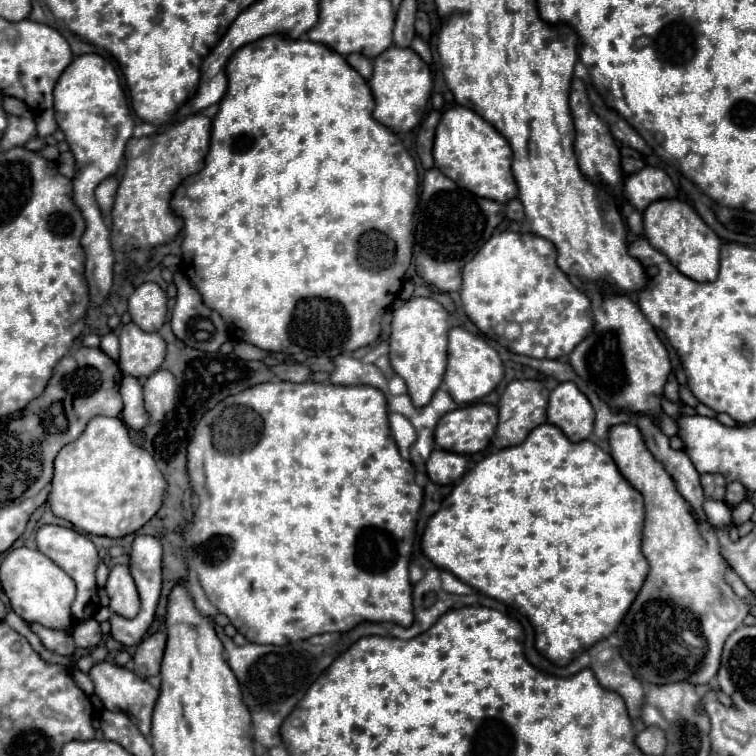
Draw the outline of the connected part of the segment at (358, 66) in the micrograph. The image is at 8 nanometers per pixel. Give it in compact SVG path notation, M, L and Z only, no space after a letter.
M349 54L347 56L347 62L365 78L369 80L371 74L373 74L373 58L367 58L363 54Z

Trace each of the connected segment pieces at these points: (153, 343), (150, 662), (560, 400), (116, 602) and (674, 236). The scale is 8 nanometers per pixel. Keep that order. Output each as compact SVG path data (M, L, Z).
M125 324L119 332L121 358L119 368L123 374L135 378L153 374L159 370L165 358L165 340L157 332L143 332L135 324Z
M155 632L141 640L133 656L133 672L139 678L149 678L159 674L161 658L165 652L165 640L167 640L165 632Z
M561 382L549 396L546 418L543 424L553 424L561 428L571 442L581 442L593 432L595 410L573 382Z
M113 566L111 568L105 590L111 598L109 608L115 614L119 614L123 618L135 618L135 614L139 612L139 594L137 594L135 582L133 582L127 566Z
M665 198L653 202L643 212L645 236L659 252L671 258L671 264L685 276L697 282L713 282L719 272L719 236L697 216L697 212L683 200Z

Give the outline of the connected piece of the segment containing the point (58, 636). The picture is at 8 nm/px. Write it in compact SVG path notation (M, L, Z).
M31 624L31 630L41 638L45 648L49 648L53 652L59 652L63 656L71 656L73 654L75 642L73 642L73 638L67 632L45 628L45 626L39 626L39 624Z

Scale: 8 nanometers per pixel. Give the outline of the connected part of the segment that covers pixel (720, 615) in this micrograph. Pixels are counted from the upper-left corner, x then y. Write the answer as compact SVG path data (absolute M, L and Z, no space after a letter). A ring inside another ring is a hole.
M617 424L609 428L611 456L617 462L621 474L637 488L645 498L645 528L643 528L643 556L649 562L647 580L631 604L625 620L617 628L617 636L623 642L619 646L625 662L647 682L663 684L689 680L693 684L709 682L721 662L721 650L727 636L741 626L743 618L749 614L749 602L739 598L725 580L729 562L721 554L717 532L709 522L699 522L693 508L679 494L675 480L667 474L665 466L653 458L649 452L641 430L635 424Z

